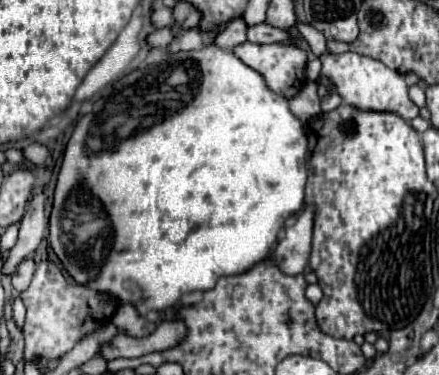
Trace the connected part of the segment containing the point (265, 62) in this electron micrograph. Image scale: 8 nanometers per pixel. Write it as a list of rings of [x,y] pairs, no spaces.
[[[245,42],[241,46],[237,46],[233,50],[237,54],[237,58],[241,62],[245,62],[249,68],[253,68],[255,72],[259,72],[265,78],[265,84],[269,90],[273,90],[275,94],[281,94],[285,98],[293,98],[305,84],[305,62],[307,62],[307,54],[305,50],[301,50],[297,44],[293,42],[285,42],[285,44],[251,44]]]

